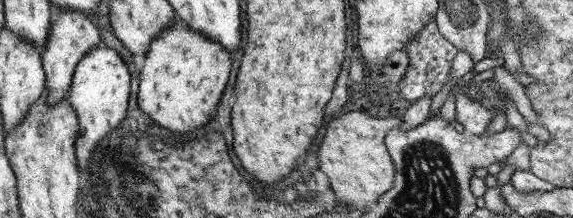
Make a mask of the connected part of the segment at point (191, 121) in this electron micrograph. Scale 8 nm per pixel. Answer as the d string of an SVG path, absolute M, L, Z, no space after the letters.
M176 17L176 21L150 43L150 51L144 55L144 67L138 75L138 107L154 125L166 129L170 137L184 139L184 135L212 123L216 105L228 83L228 69L230 55L226 49Z

